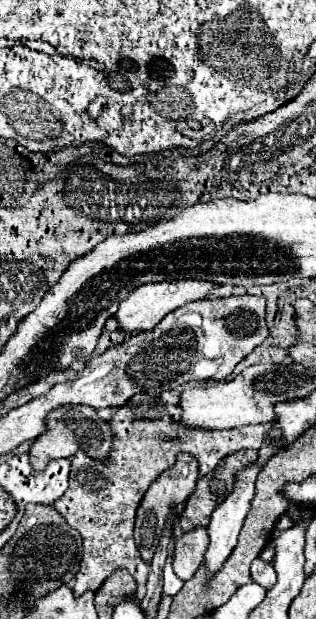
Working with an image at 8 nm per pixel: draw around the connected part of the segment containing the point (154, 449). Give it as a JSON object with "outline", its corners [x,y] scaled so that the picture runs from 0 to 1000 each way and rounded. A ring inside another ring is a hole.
{"outline":[[[563,628],[513,635],[506,641],[475,641],[462,635],[437,635],[424,641],[411,641],[411,648],[399,654],[361,658],[361,670],[342,680],[348,693],[354,693],[354,729],[342,735],[335,745],[304,745],[291,738],[272,735],[272,729],[247,729],[234,738],[222,738],[228,754],[222,754],[222,787],[215,793],[171,809],[171,822],[184,829],[196,829],[196,835],[215,842],[222,851],[234,851],[253,864],[259,864],[259,910],[253,910],[253,922],[241,926],[234,935],[234,958],[266,958],[266,955],[304,955],[329,935],[373,916],[392,916],[418,926],[418,932],[430,935],[430,942],[462,942],[475,913],[462,906],[449,906],[443,890],[424,877],[418,868],[418,855],[424,855],[424,832],[430,822],[462,796],[462,790],[475,787],[475,780],[500,771],[500,764],[513,764],[519,758],[538,758],[538,751],[557,742],[557,732],[589,729],[601,735],[614,735],[633,748],[633,764],[665,764],[677,761],[677,754],[715,738],[734,735],[759,725],[816,725],[829,719],[829,706],[842,700],[854,700],[854,687],[778,687],[778,690],[753,690],[753,693],[715,693],[715,696],[646,696],[646,693],[576,693],[570,687],[570,661],[557,658],[563,651]],[[500,670],[519,674],[551,674],[544,680],[506,680]]]}

